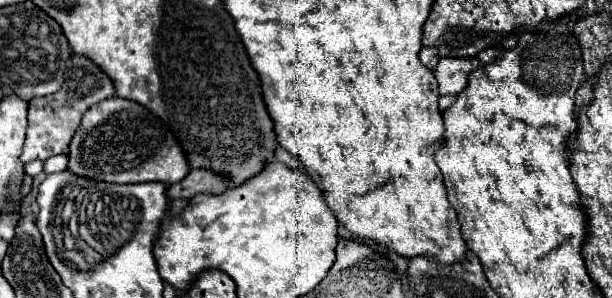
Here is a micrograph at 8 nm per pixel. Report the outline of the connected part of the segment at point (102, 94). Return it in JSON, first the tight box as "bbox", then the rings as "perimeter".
{"bbox":[19,53,115,163],"perimeter":[[[73,53],[67,61],[67,71],[65,71],[65,81],[61,85],[61,91],[51,93],[47,97],[33,97],[31,107],[29,107],[29,127],[27,127],[27,137],[25,137],[25,145],[23,145],[23,153],[19,157],[21,163],[29,163],[35,159],[49,159],[53,155],[59,155],[63,151],[67,151],[69,141],[73,137],[73,133],[77,131],[83,113],[103,101],[115,95],[113,89],[113,81],[109,79],[109,75],[105,75],[101,71],[99,65],[95,65],[93,61],[89,61],[85,55],[77,55]]]}

